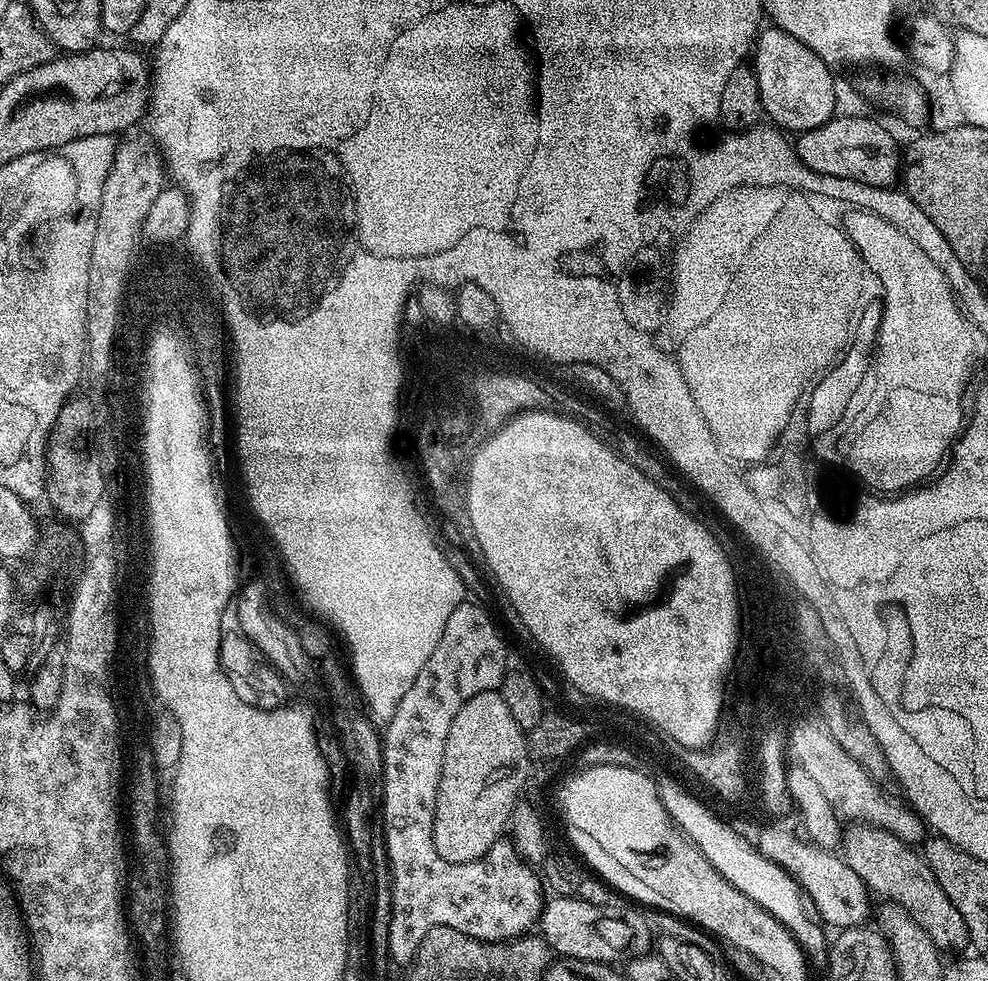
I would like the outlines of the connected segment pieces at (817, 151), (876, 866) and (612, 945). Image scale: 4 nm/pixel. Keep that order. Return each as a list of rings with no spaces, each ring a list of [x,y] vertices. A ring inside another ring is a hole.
[[[837,115],[828,120],[821,128],[815,128],[809,132],[801,132],[795,137],[794,147],[798,158],[810,170],[818,174],[830,174],[834,178],[854,178],[860,184],[866,186],[878,186],[879,188],[891,189],[892,184],[897,183],[902,172],[902,152],[896,149],[896,140],[880,124],[875,124],[872,120],[867,120],[864,116],[843,116]]]
[[[852,822],[847,827],[842,832],[842,855],[850,870],[862,878],[869,893],[876,895],[877,892],[884,896],[880,898],[887,898],[891,903],[904,908],[938,949],[945,953],[956,952],[964,947],[967,949],[970,941],[966,922],[962,922],[962,914],[954,910],[954,902],[946,898],[946,890],[938,886],[938,878],[934,878],[934,870],[930,870],[923,855],[887,828],[876,828],[863,822]]]
[[[553,895],[544,905],[538,928],[553,953],[557,957],[570,960],[589,960],[599,964],[615,965],[616,960],[627,962],[645,955],[654,944],[654,932],[645,920],[643,911],[627,908],[623,902],[586,902],[577,895]]]

